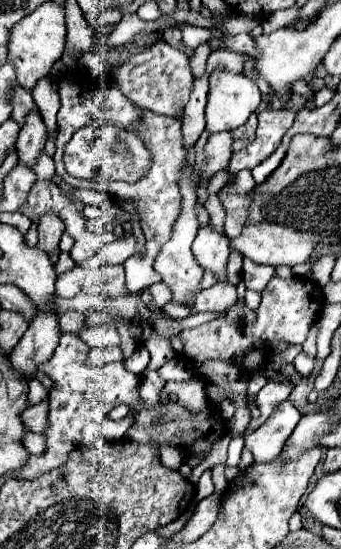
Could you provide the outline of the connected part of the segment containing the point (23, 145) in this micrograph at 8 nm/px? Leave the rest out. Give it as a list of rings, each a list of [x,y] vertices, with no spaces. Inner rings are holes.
[[[32,111],[26,117],[26,123],[20,131],[20,137],[16,141],[16,153],[18,153],[18,163],[34,167],[36,159],[44,151],[46,143],[46,125],[40,117],[38,111]]]

